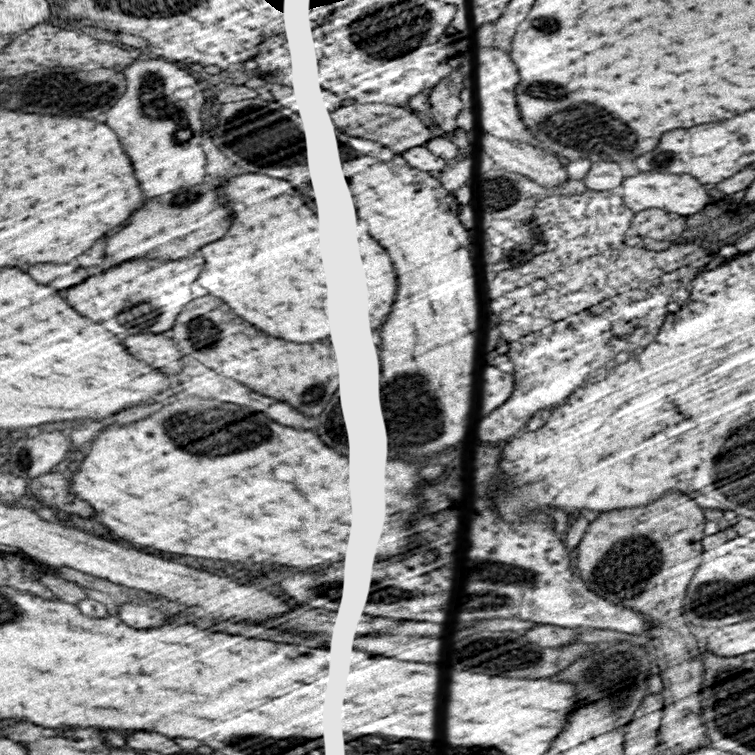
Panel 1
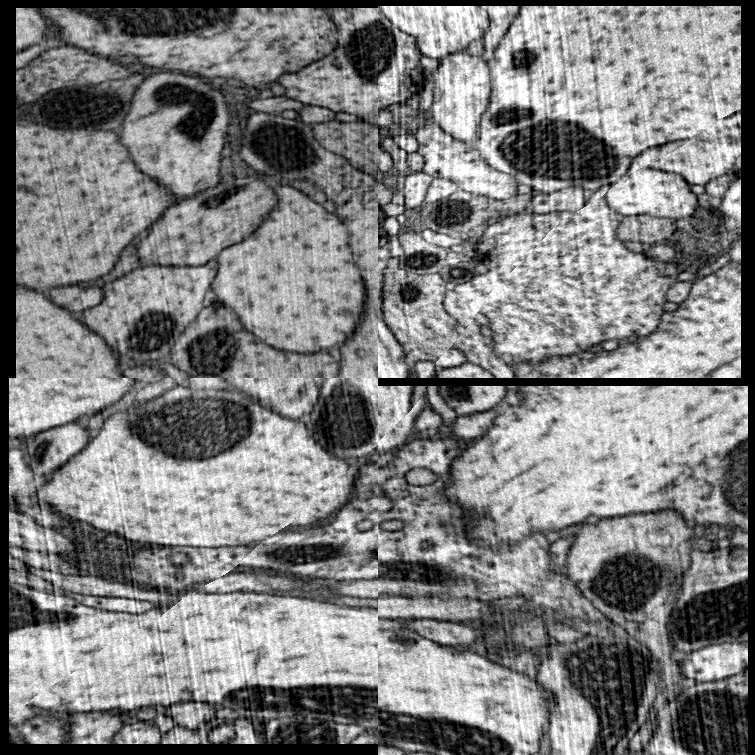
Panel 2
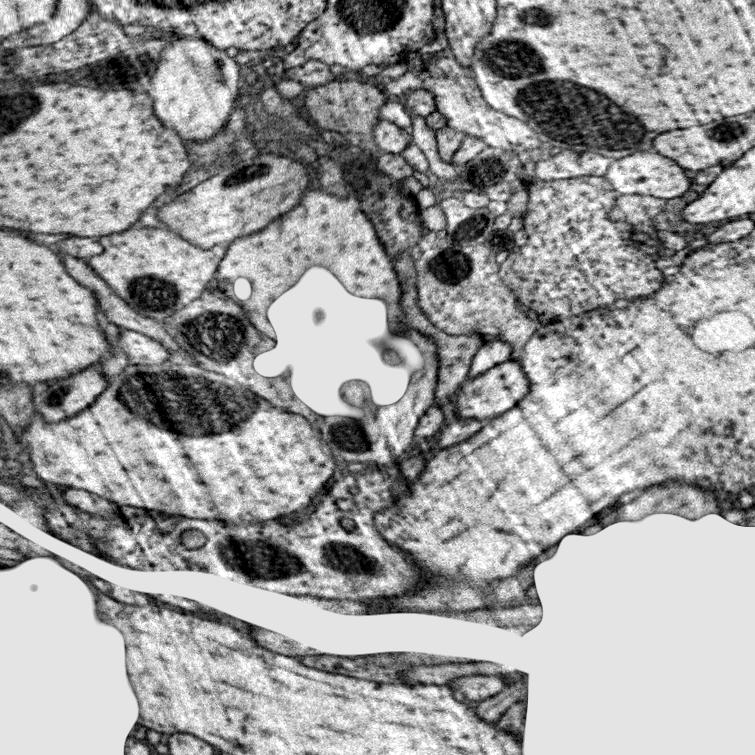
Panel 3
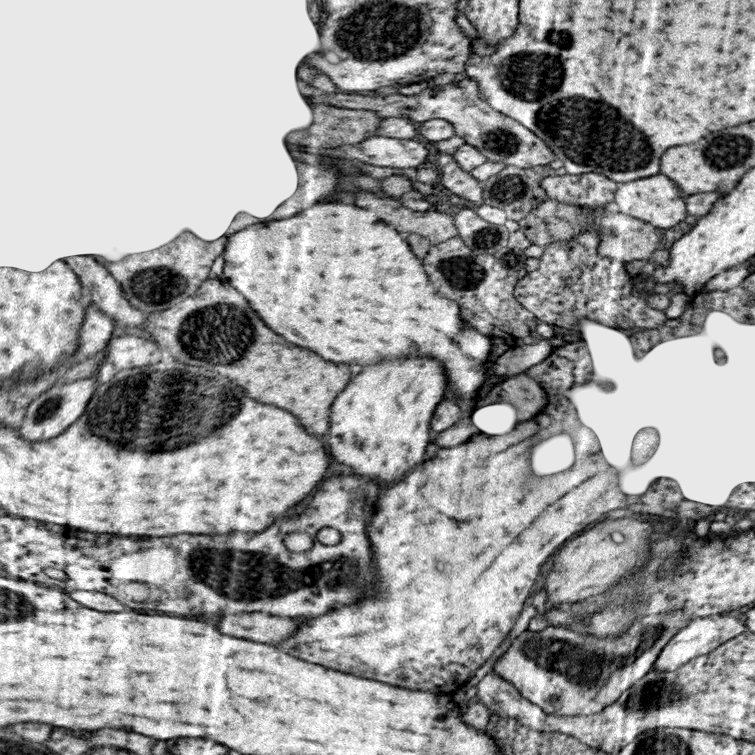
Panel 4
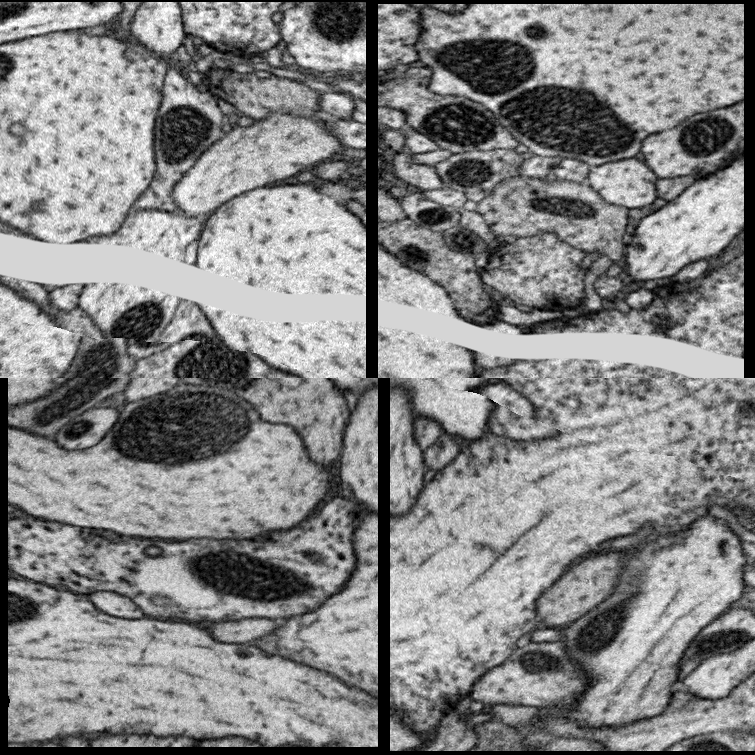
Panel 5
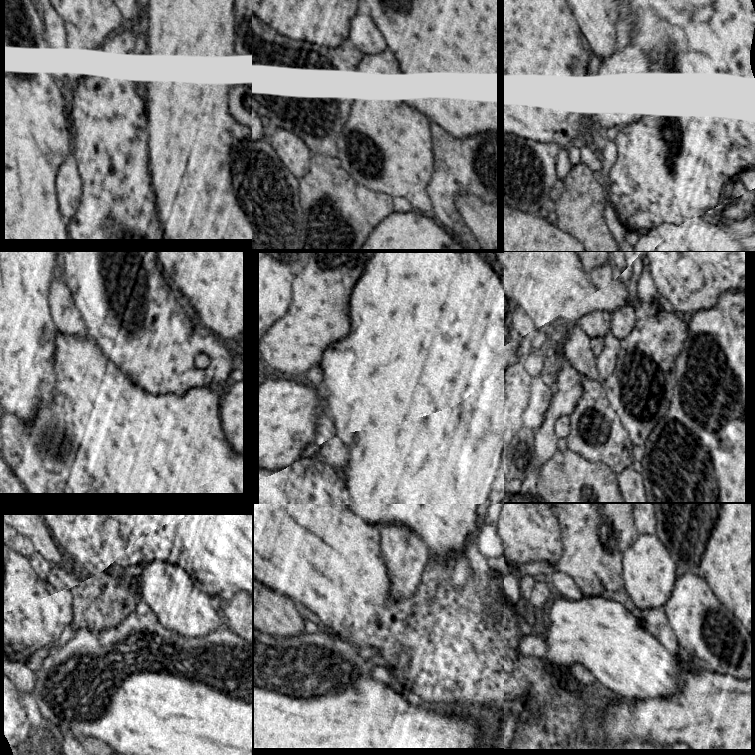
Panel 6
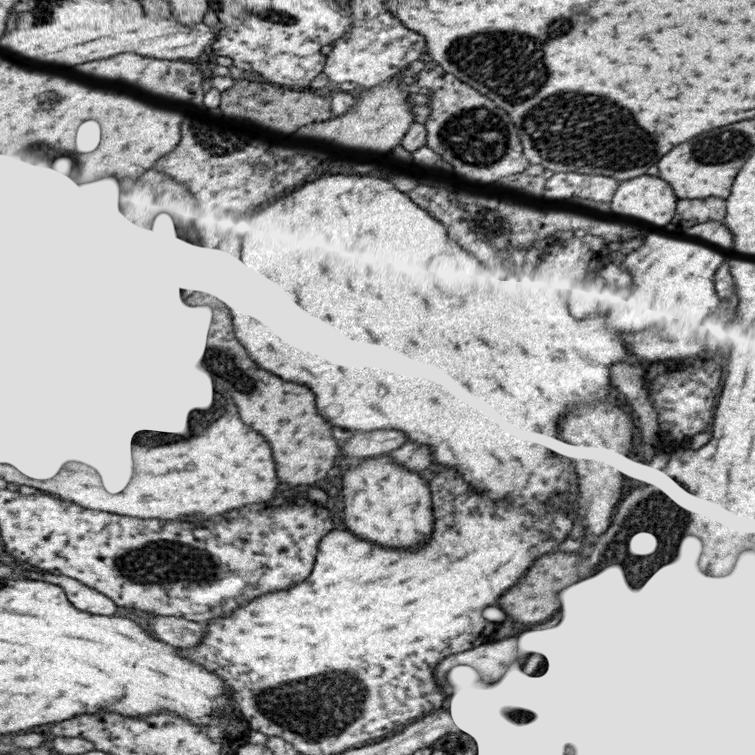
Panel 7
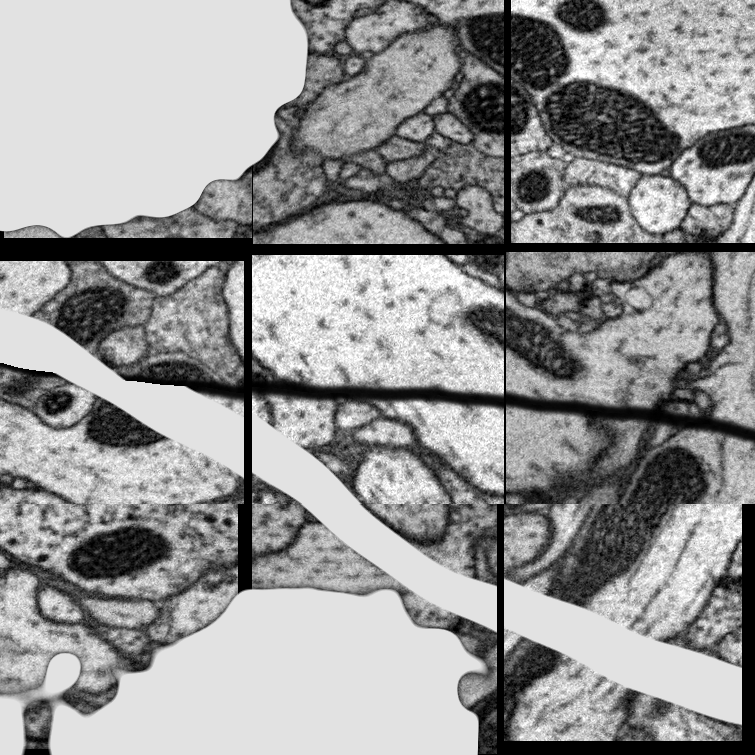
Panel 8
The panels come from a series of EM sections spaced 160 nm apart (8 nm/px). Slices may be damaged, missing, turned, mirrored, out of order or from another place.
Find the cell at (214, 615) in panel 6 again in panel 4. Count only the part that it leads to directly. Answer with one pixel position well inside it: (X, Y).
(563, 673)

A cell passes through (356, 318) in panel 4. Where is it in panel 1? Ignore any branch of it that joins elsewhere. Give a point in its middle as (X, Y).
(281, 269)

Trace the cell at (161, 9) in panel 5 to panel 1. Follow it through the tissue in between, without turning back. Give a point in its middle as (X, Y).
(160, 118)

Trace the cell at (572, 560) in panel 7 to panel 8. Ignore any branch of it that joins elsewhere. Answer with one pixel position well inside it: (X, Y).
(516, 541)

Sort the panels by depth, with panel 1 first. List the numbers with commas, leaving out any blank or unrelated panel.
1, 2, 3, 4, 5, 6, 7, 8

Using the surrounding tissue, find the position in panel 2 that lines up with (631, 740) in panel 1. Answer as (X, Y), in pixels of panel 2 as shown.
(624, 752)

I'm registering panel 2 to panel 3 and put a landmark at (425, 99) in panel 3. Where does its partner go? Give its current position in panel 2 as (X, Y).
(405, 143)

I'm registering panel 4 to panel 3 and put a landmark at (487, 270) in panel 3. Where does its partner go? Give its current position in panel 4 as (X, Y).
(500, 284)

